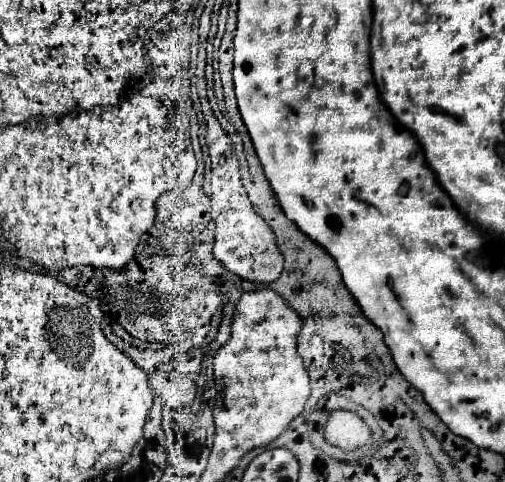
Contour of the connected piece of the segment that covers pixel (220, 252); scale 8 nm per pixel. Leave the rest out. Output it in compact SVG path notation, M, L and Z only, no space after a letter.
M209 125L211 129L207 133L207 147L209 147L209 159L211 159L211 213L215 219L215 249L213 255L235 275L247 281L257 283L273 283L281 271L283 271L283 255L277 247L277 239L273 229L263 221L263 217L257 213L257 209L251 205L247 191L239 177L239 163L235 157L235 151L231 147L229 135L221 133L221 127Z

